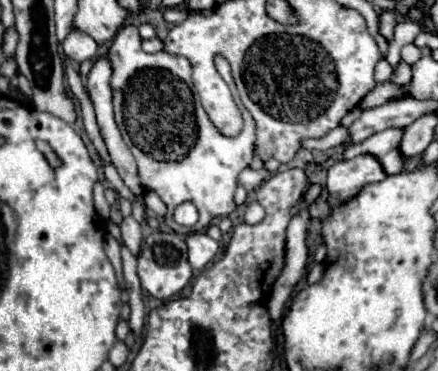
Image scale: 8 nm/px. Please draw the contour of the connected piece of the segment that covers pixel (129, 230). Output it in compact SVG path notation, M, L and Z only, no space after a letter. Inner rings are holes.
M126 216L120 224L120 230L122 230L122 240L128 246L128 250L132 254L138 254L140 244L142 244L142 230L140 230L140 224L134 220L134 216Z

